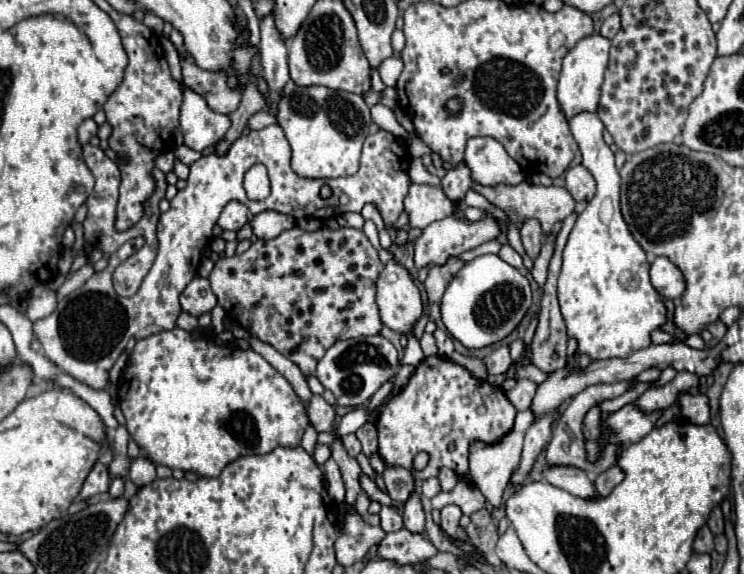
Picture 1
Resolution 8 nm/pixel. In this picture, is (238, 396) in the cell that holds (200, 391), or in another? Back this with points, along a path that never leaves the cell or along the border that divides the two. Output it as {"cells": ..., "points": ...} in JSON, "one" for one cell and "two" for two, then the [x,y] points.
{"cells":"one","points":[[219,399]]}

